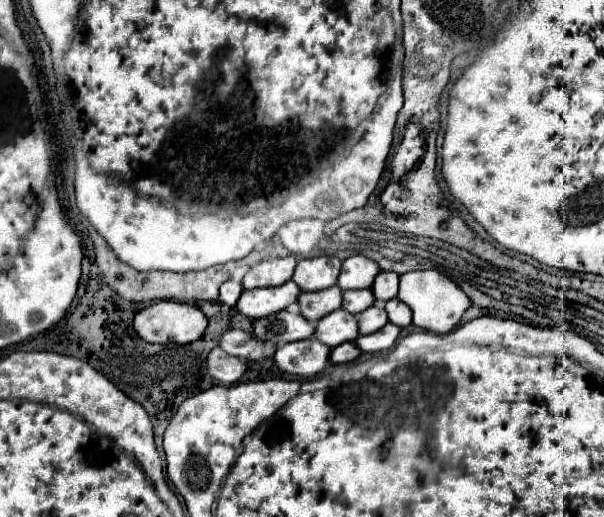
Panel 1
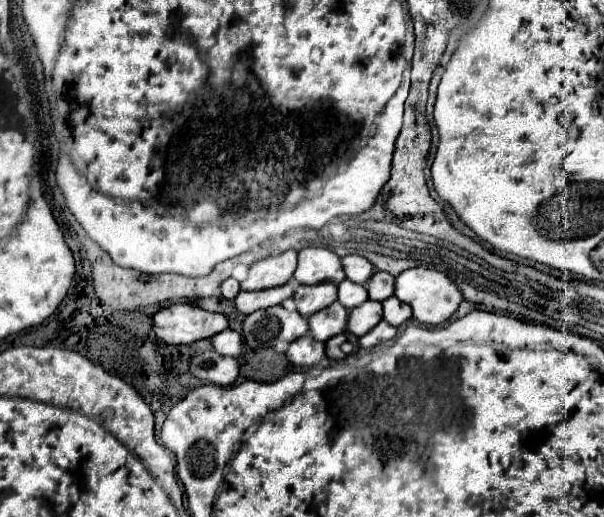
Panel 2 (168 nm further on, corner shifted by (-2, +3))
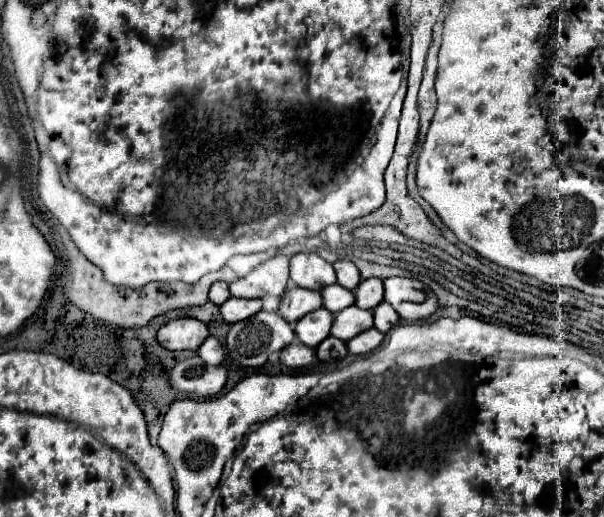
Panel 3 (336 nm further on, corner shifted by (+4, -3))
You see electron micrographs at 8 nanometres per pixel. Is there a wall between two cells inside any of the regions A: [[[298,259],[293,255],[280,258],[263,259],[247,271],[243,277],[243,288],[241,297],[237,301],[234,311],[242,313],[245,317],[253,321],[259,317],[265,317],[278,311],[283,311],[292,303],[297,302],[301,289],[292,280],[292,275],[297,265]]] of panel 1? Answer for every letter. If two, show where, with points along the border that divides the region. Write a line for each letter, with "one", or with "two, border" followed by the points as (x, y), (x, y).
A: two, border (291, 280), (286, 280), (275, 286), (244, 290)

